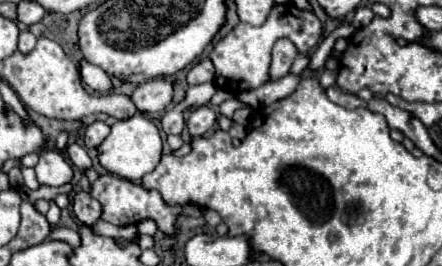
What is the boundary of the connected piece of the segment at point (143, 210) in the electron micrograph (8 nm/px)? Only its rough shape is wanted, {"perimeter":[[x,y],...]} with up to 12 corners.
{"perimeter":[[103,174],[91,196],[105,222],[143,220],[167,236],[183,206],[165,204],[157,190]]}

